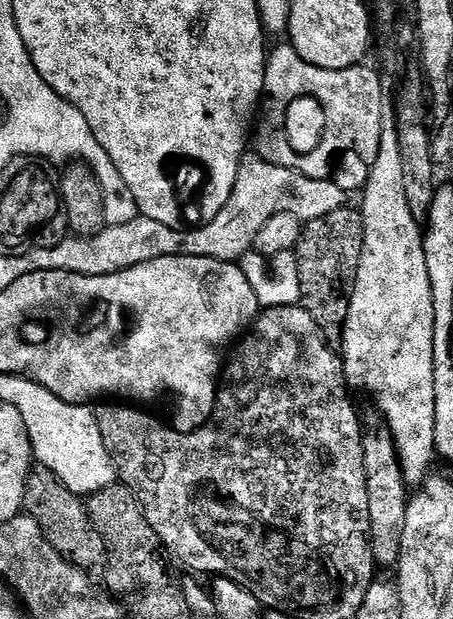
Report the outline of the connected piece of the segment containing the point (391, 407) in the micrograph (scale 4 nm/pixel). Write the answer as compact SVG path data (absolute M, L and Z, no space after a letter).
M390 110L383 111L382 114L382 130L380 134L380 154L376 158L376 162L370 165L370 177L366 183L366 187L360 193L360 211L362 221L364 222L364 246L362 247L362 257L360 258L360 266L356 274L356 282L354 283L354 293L350 299L348 306L348 318L346 324L342 328L340 337L340 359L342 361L342 370L346 374L346 383L351 389L363 388L368 395L374 396L374 404L378 407L381 419L389 428L394 445L398 451L398 457L402 463L402 475L406 478L407 485L421 486L426 483L431 475L434 460L436 461L436 413L435 413L435 387L433 385L433 302L432 302L432 285L428 278L428 263L425 262L424 242L423 242L423 225L412 214L411 207L408 206L408 197L404 194L403 183L403 159L400 158L400 146L398 145L398 137L400 135L397 126L397 118L395 113Z

